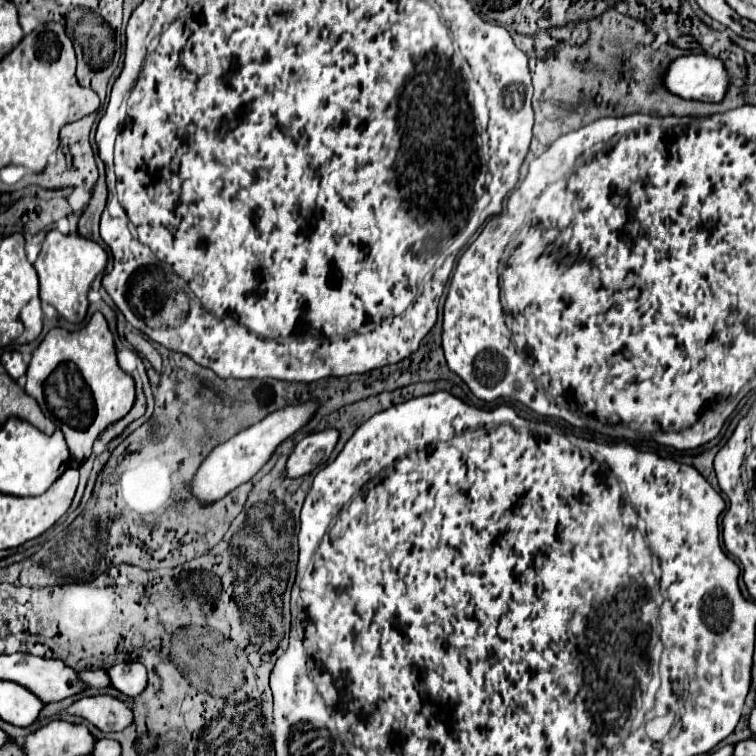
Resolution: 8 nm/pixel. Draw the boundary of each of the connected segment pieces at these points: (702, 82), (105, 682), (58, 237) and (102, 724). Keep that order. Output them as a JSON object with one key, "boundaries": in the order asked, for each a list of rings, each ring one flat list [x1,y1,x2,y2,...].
{"boundaries":[[[682,55,662,73,664,89,682,99,722,101,728,83,722,61,708,55]],[[98,669,98,671,80,671,76,675,90,689,102,689,102,687,110,685,110,679,108,679,108,675,106,675,104,669]],[[56,229,48,231,42,251,34,263,40,281,40,299,50,303,66,321,82,323,88,309,88,289,94,277,106,269,106,263,108,255,98,243,80,235,62,235]],[[94,695,94,697,82,697,74,701,68,709,68,715,78,715,98,727,104,733,110,731,122,731,132,723,132,709,126,707,122,701,110,697,110,695]]]}

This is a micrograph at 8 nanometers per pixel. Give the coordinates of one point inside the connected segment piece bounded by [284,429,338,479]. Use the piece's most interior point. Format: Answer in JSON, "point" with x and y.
{"point":[315,448]}

